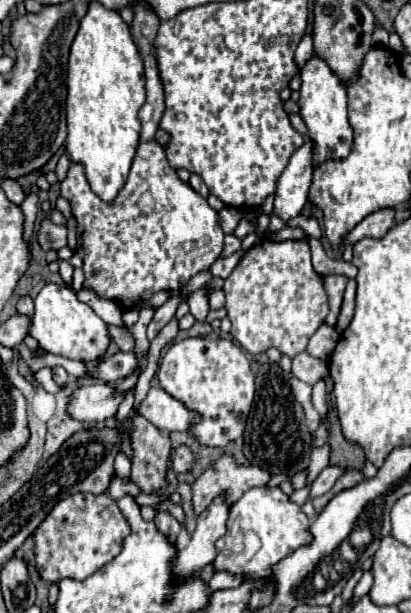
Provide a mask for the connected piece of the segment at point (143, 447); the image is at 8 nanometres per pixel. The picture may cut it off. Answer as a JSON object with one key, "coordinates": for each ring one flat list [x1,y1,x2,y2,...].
{"coordinates":[[143,416,133,418,133,470,131,480,145,492,155,492,165,486,167,460,171,456,171,442,165,432,155,428]]}

